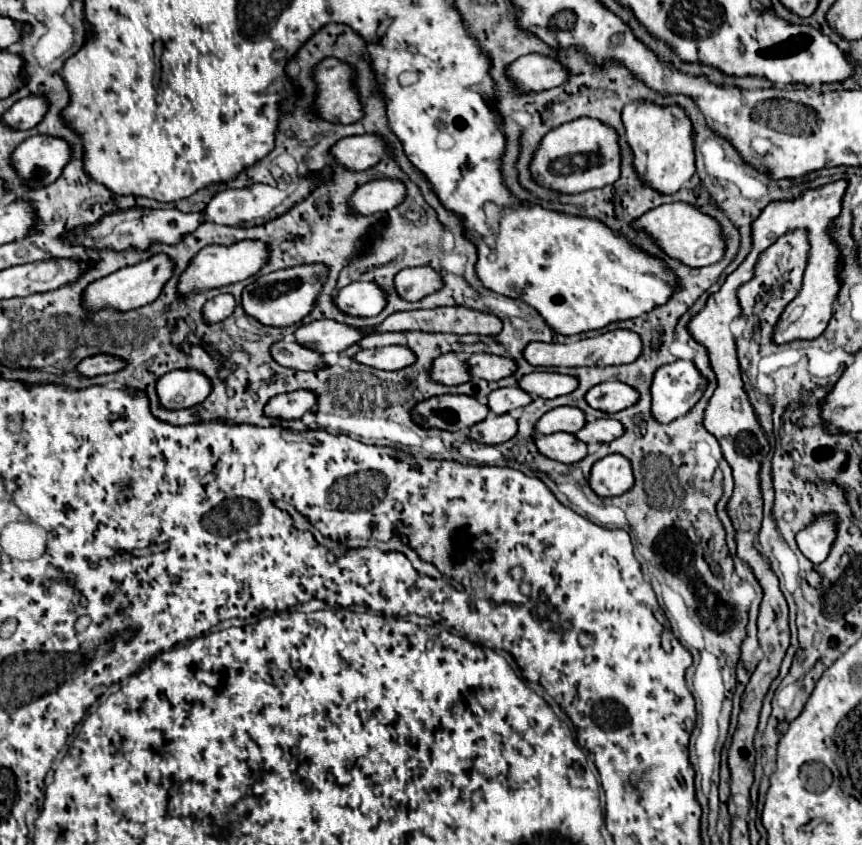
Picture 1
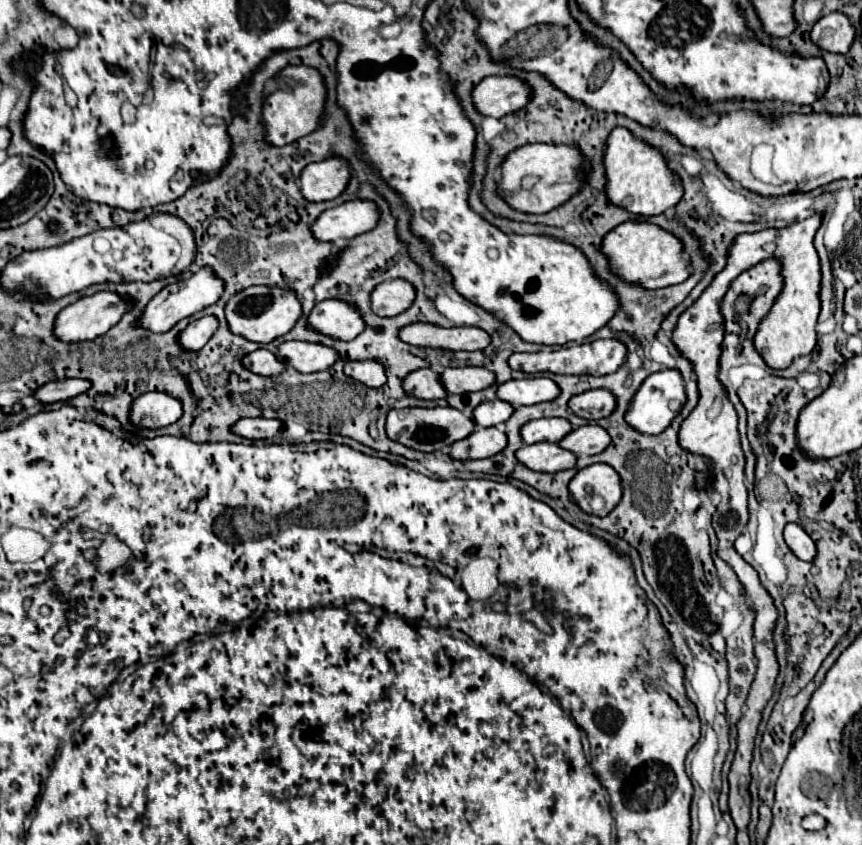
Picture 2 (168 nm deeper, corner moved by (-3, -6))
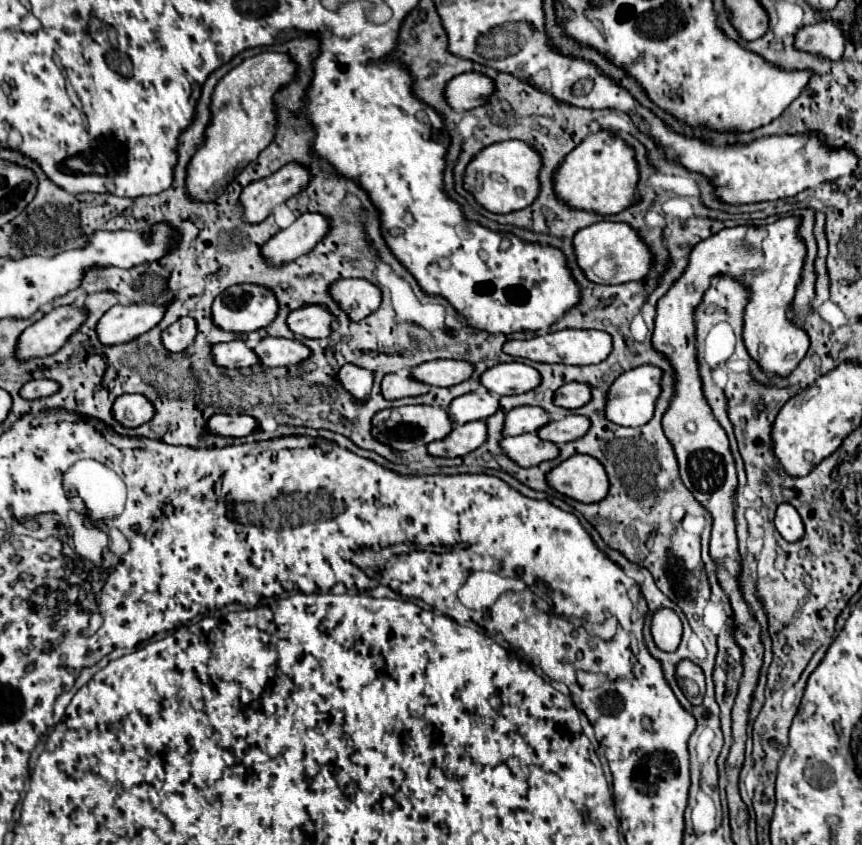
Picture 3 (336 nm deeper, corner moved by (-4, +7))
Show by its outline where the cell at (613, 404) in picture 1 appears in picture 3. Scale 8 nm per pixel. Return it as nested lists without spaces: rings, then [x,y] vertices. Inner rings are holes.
[[[571,382],[555,392],[555,406],[571,410],[573,406],[585,406],[591,400],[591,390],[587,384]]]

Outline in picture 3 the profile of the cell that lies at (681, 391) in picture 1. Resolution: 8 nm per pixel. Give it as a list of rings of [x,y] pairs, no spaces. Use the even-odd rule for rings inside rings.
[[[637,366],[629,372],[623,372],[621,376],[615,378],[615,384],[611,384],[607,392],[607,404],[605,404],[605,416],[617,426],[643,426],[653,418],[655,410],[655,400],[661,392],[659,388],[661,380],[661,370],[655,366]]]

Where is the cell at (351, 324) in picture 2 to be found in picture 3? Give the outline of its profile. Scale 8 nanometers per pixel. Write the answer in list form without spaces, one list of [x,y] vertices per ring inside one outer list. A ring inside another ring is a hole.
[[[319,304],[303,306],[287,316],[287,326],[291,332],[303,338],[327,338],[331,334],[331,322],[333,316]]]

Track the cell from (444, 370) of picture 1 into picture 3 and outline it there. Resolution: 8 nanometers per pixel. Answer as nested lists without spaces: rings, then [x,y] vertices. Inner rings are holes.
[[[387,374],[381,382],[381,392],[385,400],[399,400],[407,396],[419,396],[429,392],[429,386],[409,378],[407,374]]]

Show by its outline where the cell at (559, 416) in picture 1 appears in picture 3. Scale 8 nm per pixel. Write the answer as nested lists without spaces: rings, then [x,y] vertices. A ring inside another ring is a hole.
[[[519,406],[507,412],[503,424],[503,436],[517,436],[525,432],[537,432],[549,422],[547,412],[537,406]]]

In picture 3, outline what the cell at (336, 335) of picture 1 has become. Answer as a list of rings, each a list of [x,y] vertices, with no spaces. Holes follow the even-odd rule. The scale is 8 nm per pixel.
[[[263,338],[253,352],[259,356],[261,366],[295,366],[309,358],[309,348],[303,346],[299,340],[285,340],[285,338]]]

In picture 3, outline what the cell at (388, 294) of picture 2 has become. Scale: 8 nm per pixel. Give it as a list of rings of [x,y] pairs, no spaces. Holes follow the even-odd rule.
[[[363,278],[335,280],[335,284],[329,288],[329,296],[339,304],[351,322],[363,320],[381,304],[379,288]]]

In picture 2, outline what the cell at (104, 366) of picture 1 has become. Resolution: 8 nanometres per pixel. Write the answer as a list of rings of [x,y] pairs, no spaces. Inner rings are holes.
[[[66,379],[66,381],[50,381],[44,387],[40,387],[34,395],[42,403],[54,403],[54,401],[68,401],[80,393],[90,389],[90,381],[86,379]]]

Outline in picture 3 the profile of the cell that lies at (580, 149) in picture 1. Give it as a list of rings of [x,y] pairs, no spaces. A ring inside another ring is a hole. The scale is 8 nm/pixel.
[[[505,140],[505,142],[497,142],[491,144],[487,148],[483,148],[477,156],[473,156],[473,160],[467,164],[465,168],[465,178],[463,178],[463,188],[467,192],[473,194],[475,202],[479,206],[483,206],[485,210],[493,212],[493,214],[509,214],[521,208],[527,208],[539,194],[539,168],[541,168],[541,156],[537,150],[533,150],[529,144],[521,142],[521,140]]]

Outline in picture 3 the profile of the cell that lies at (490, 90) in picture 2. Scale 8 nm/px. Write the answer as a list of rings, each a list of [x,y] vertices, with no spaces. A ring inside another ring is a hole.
[[[475,72],[459,74],[445,84],[445,100],[453,110],[473,110],[487,104],[487,98],[493,94],[493,82]]]

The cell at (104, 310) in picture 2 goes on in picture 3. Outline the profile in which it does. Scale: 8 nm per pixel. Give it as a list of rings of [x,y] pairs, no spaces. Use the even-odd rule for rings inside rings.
[[[77,304],[49,310],[41,320],[31,324],[19,336],[15,346],[17,360],[31,360],[55,354],[83,324],[85,316],[85,310]]]

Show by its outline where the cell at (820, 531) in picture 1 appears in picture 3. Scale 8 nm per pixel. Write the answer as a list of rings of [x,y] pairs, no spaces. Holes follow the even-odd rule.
[[[781,504],[777,508],[775,520],[773,520],[777,532],[787,540],[787,542],[797,542],[803,536],[803,522],[797,510],[791,504]]]

